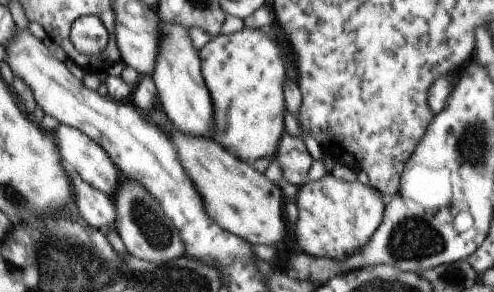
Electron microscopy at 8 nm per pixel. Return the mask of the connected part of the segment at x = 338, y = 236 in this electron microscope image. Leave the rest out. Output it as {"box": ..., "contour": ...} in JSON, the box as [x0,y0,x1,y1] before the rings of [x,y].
{"box":[291,173,384,260],"contour":[[[327,173],[325,178],[317,182],[306,180],[291,200],[295,207],[295,228],[293,236],[299,251],[313,258],[329,258],[343,260],[345,256],[361,250],[372,238],[381,224],[384,206],[380,193],[370,185],[357,180],[345,182]]]}

